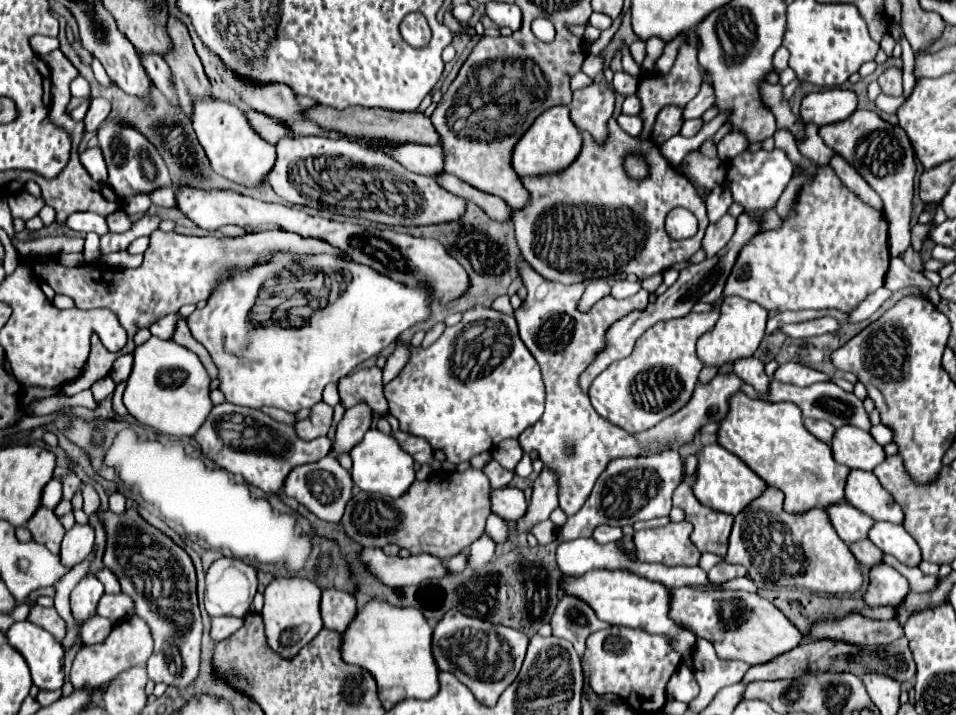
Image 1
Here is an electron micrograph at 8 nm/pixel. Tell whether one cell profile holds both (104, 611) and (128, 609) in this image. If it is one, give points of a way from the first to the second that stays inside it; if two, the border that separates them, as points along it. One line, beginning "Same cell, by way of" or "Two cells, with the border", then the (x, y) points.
Same cell, by way of (117, 603)

